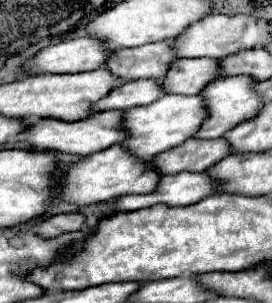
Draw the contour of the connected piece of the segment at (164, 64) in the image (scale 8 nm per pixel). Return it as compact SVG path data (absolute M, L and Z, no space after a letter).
M157 41L141 47L119 49L107 59L105 67L121 81L135 81L165 75L171 67L171 61L175 61L171 41Z

